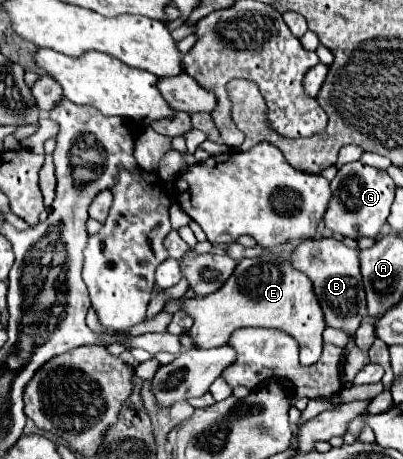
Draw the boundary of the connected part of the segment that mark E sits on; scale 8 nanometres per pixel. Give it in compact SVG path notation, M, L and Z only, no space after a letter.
M287 253L243 259L237 263L233 275L227 279L227 283L223 283L219 291L203 297L169 297L169 301L177 301L181 305L181 311L185 311L195 321L189 329L189 335L201 349L225 345L227 337L239 327L269 327L297 339L301 347L299 361L303 365L311 365L321 357L321 333L325 329L323 313L313 295L311 281L301 271L291 267Z

